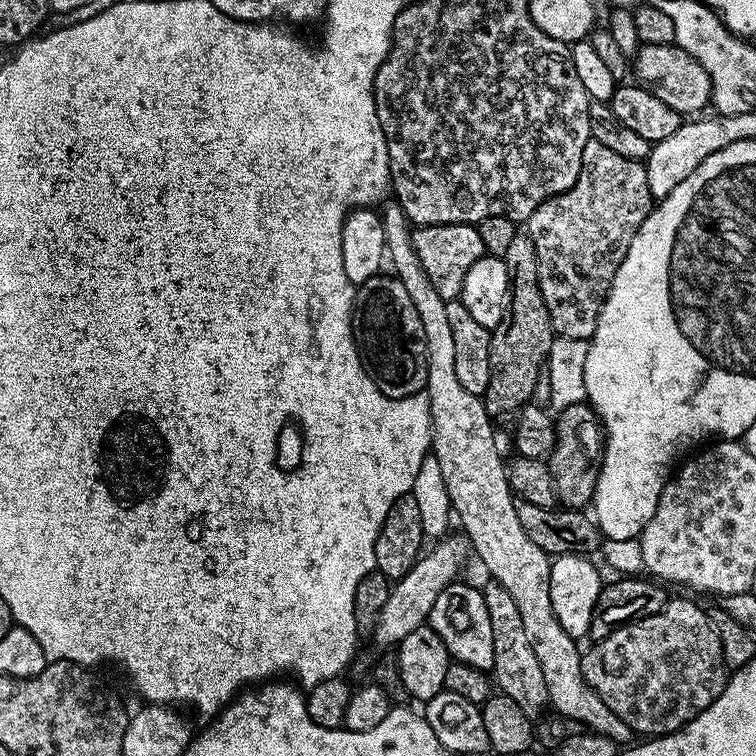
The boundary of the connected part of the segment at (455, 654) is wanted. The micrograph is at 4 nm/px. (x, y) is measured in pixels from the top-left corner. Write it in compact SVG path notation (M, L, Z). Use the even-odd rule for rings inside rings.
M453 582L438 594L434 610L430 610L428 624L446 642L446 650L453 661L469 664L472 668L491 670L494 666L494 630L490 626L490 614L486 614L486 602L479 587Z

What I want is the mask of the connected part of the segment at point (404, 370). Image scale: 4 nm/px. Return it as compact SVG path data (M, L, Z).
M377 274L356 288L356 302L352 305L352 335L355 336L361 357L371 376L390 398L406 398L425 391L428 382L426 338L422 318L406 294L406 286L395 275Z

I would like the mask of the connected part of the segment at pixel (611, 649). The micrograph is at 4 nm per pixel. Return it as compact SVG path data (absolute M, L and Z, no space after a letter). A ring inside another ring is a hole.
M669 599L668 604L658 610L658 614L623 624L591 646L593 648L580 657L586 682L594 694L598 694L598 698L602 698L602 702L606 702L606 706L610 706L610 710L614 710L614 714L618 714L618 718L632 728L633 733L644 738L664 736L683 728L698 713L710 707L728 685L730 669L724 663L722 642L712 625L711 615L703 612L692 600Z

